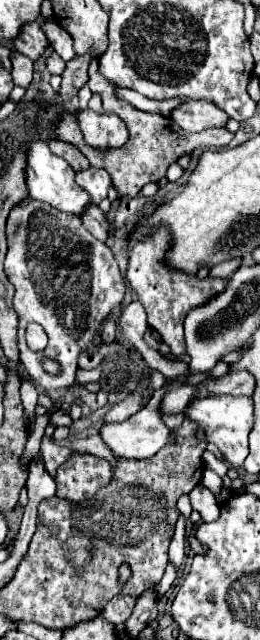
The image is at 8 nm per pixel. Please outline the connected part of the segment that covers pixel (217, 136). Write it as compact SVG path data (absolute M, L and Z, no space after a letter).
M96 58L90 62L88 74L90 74L90 80L88 80L90 90L92 90L94 94L100 94L104 110L116 112L116 116L126 124L126 128L128 128L128 132L130 132L130 140L128 140L120 150L98 150L98 148L92 148L92 146L88 146L88 144L84 142L82 132L80 132L80 128L78 128L78 122L76 122L76 116L74 116L74 114L64 114L62 122L60 122L58 128L56 128L56 136L58 136L58 140L70 142L70 144L74 144L80 152L84 152L84 154L90 158L90 166L108 170L108 174L112 176L114 188L116 188L122 196L130 196L130 198L132 198L132 196L138 196L138 192L142 190L144 184L162 180L162 178L164 178L164 172L168 170L168 166L174 164L180 156L192 154L192 152L196 152L196 150L222 148L222 146L228 146L228 142L234 138L234 134L230 134L226 128L212 128L212 130L202 130L202 132L198 132L198 134L186 134L186 132L182 132L170 118L164 118L164 116L160 116L160 114L150 114L150 112L136 110L134 106L126 104L124 100L120 100L120 98L116 96L116 86L114 86L112 82L108 82L106 78L100 76L100 72L98 72L98 60L96 60Z

